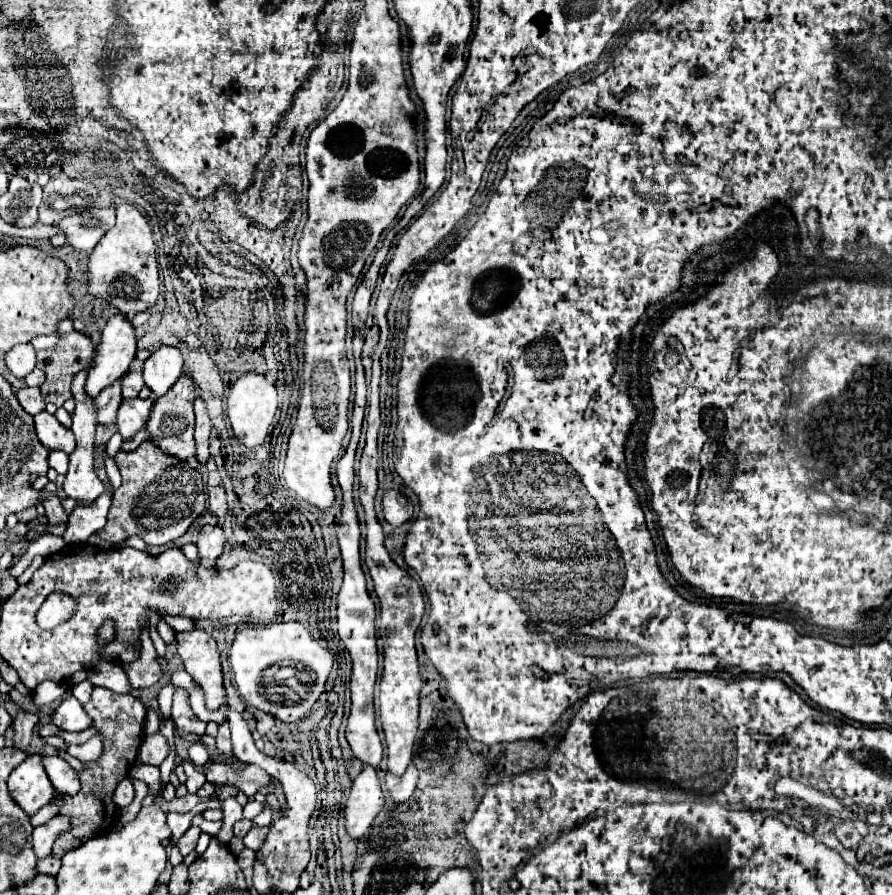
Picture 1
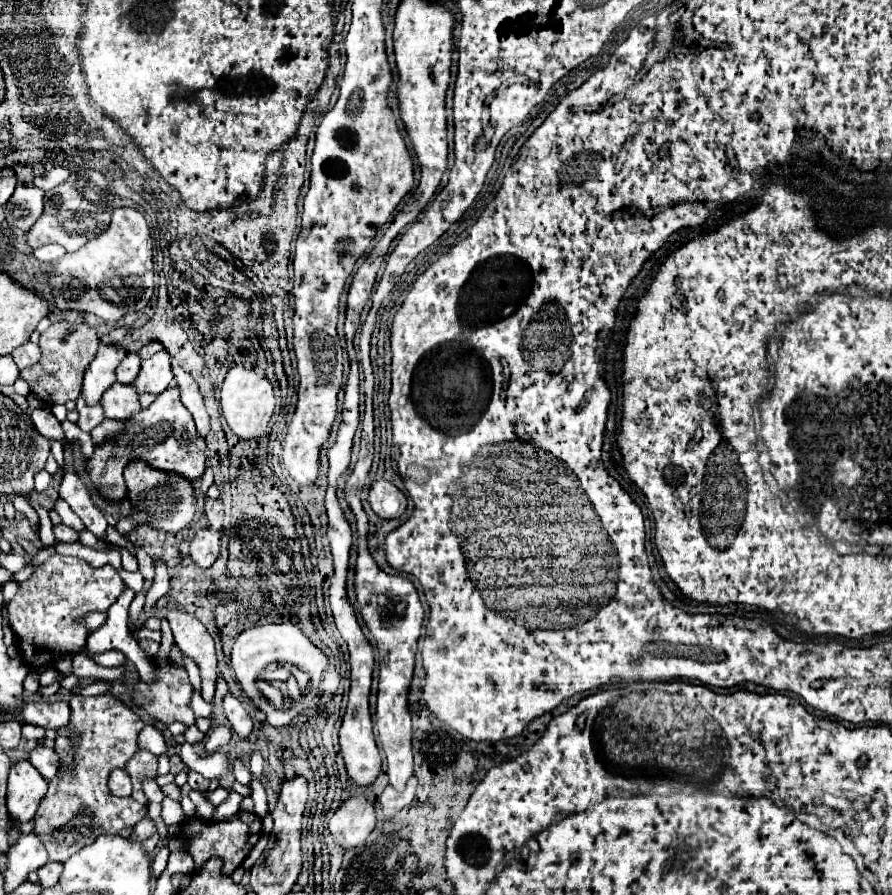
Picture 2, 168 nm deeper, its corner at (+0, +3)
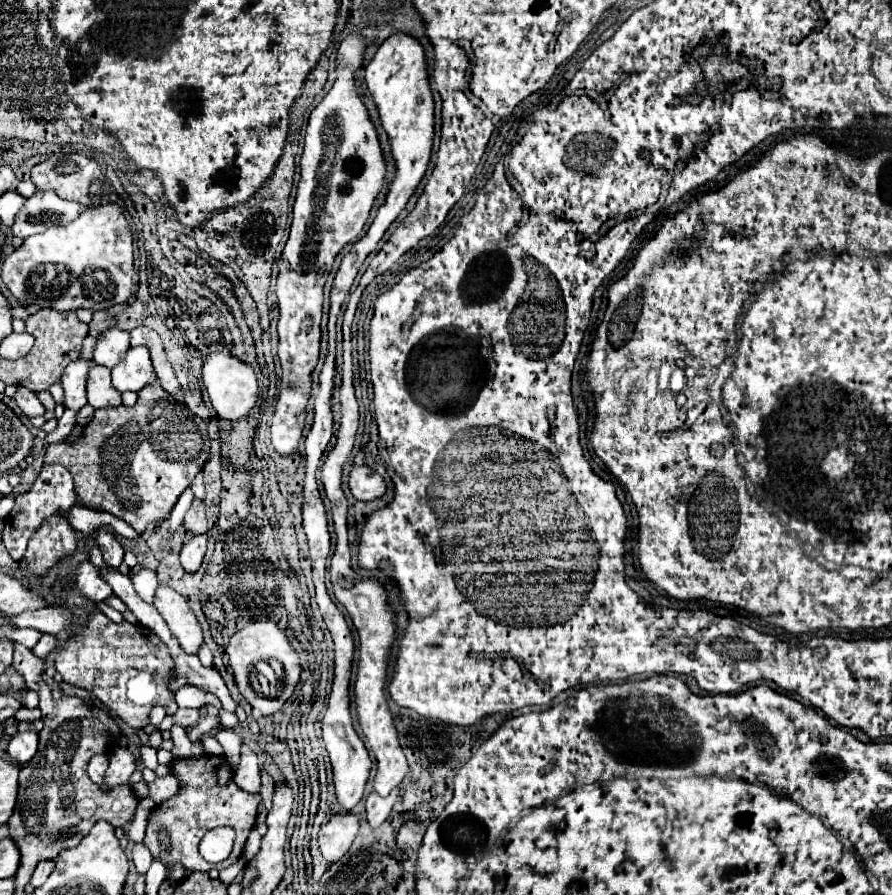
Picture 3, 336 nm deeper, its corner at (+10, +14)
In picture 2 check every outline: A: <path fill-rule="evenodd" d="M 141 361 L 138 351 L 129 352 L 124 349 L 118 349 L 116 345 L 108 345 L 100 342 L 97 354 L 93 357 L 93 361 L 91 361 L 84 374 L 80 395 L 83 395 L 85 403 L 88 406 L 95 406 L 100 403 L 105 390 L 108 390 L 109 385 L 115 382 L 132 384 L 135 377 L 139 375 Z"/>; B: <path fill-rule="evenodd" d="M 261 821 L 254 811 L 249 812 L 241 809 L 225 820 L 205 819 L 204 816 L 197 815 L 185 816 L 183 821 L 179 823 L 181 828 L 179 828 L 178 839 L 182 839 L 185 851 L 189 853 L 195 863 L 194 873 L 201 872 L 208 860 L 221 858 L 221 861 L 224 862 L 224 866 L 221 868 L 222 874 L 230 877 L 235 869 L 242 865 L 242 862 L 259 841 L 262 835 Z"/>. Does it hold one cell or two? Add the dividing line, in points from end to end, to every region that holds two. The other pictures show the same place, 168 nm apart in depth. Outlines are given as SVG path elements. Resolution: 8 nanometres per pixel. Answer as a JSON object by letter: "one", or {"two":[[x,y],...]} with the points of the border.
{"A":{"two":[[127,351],[124,358],[115,368],[114,373],[117,381]]},"B":"one"}

